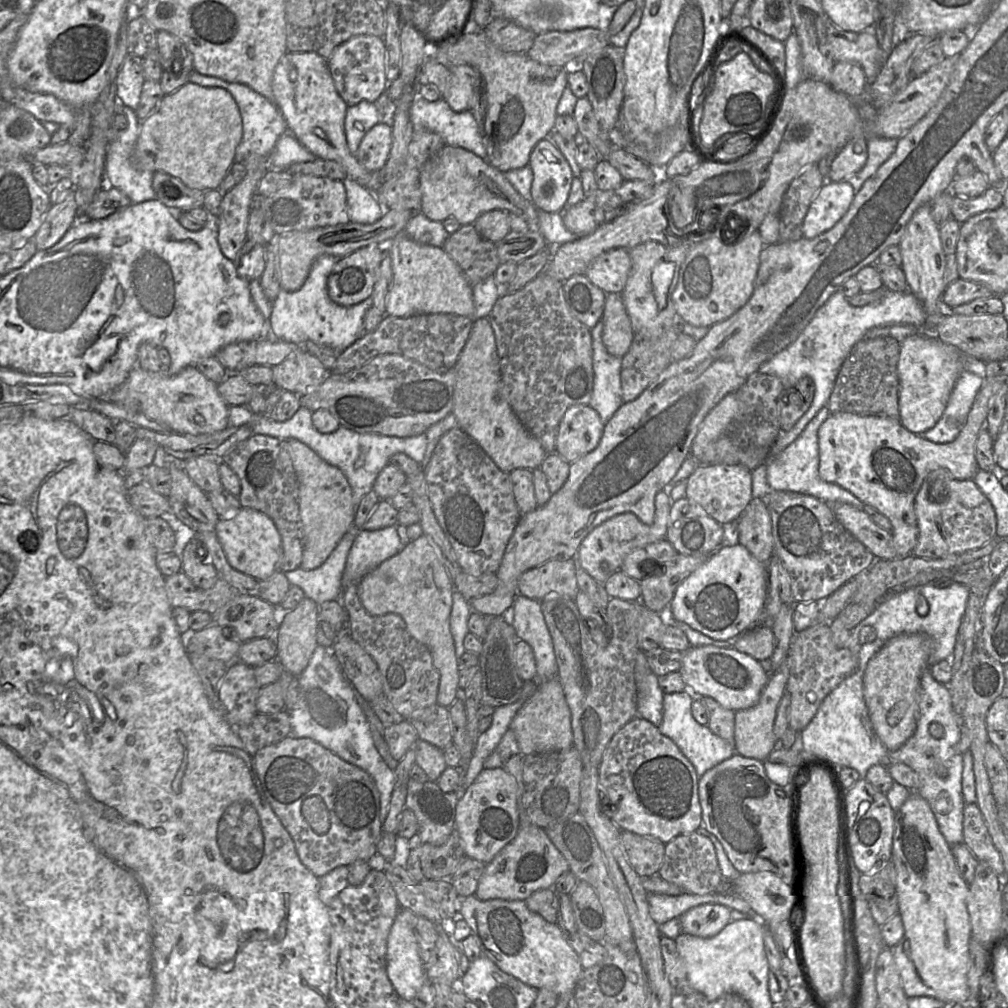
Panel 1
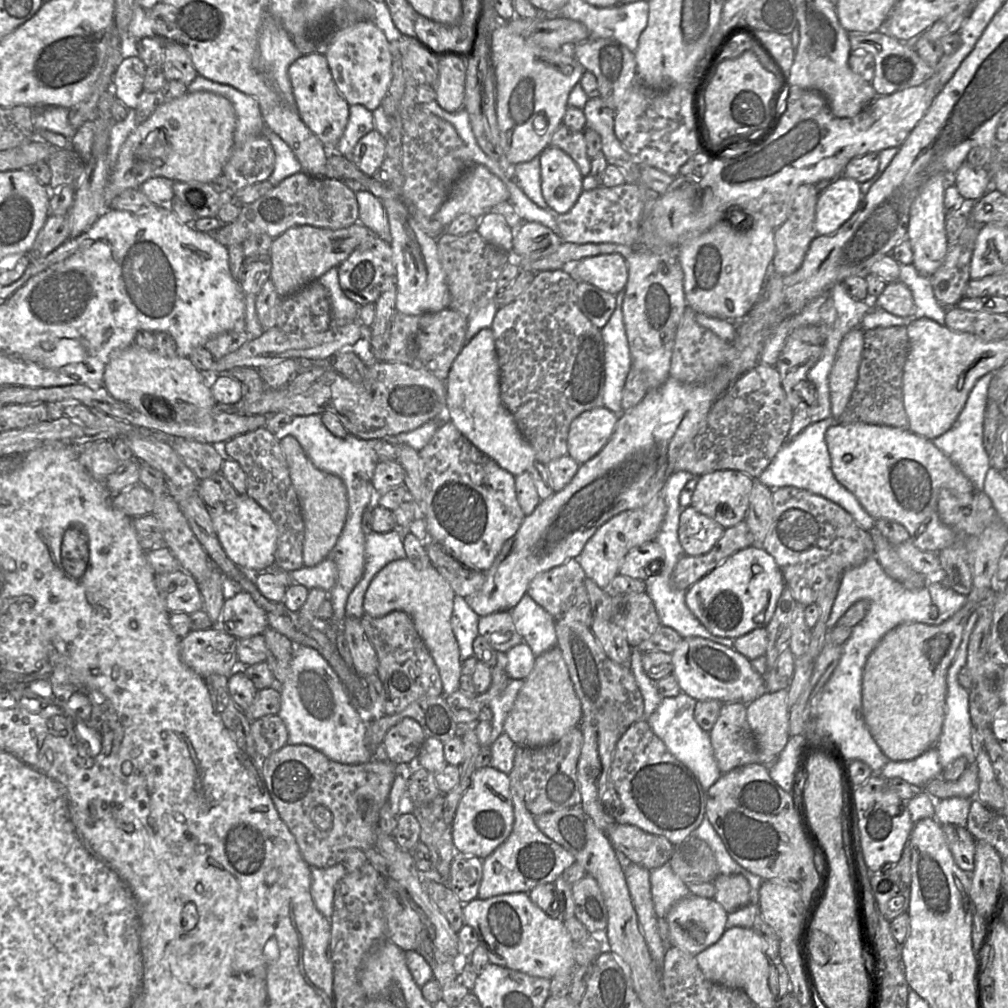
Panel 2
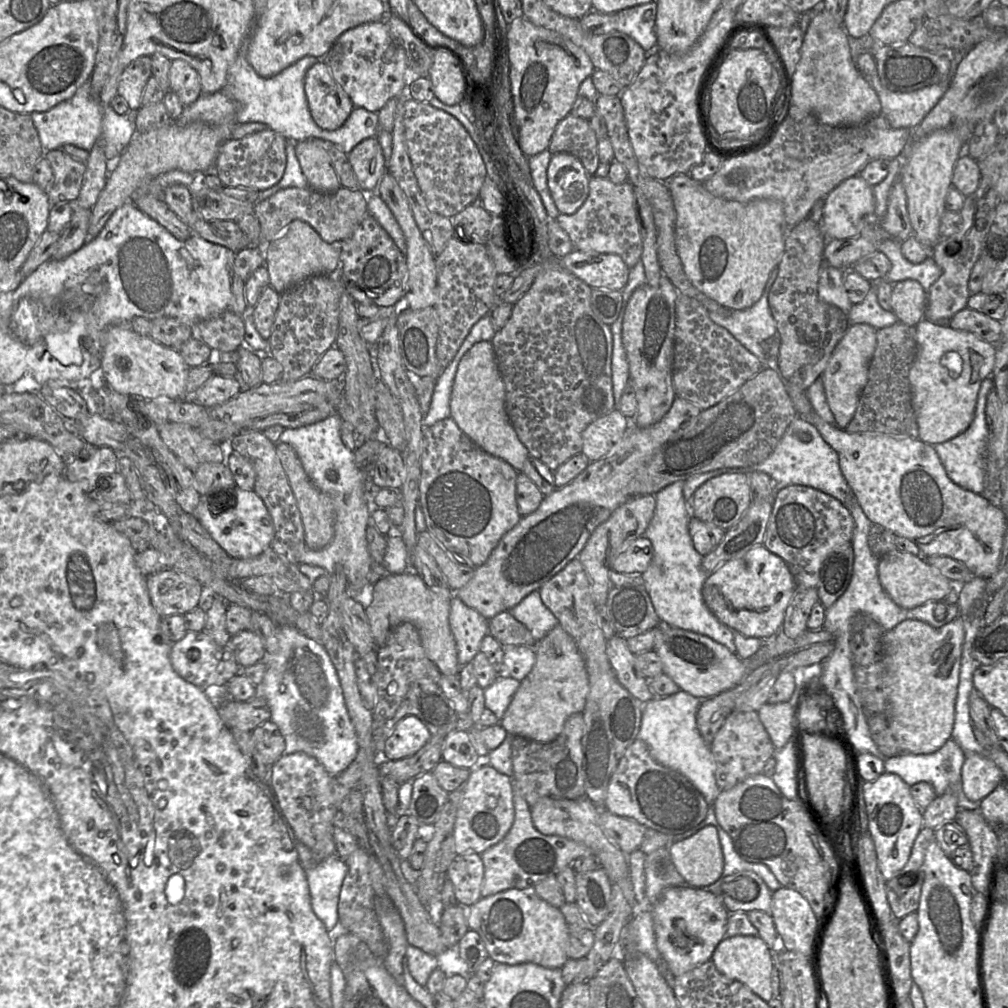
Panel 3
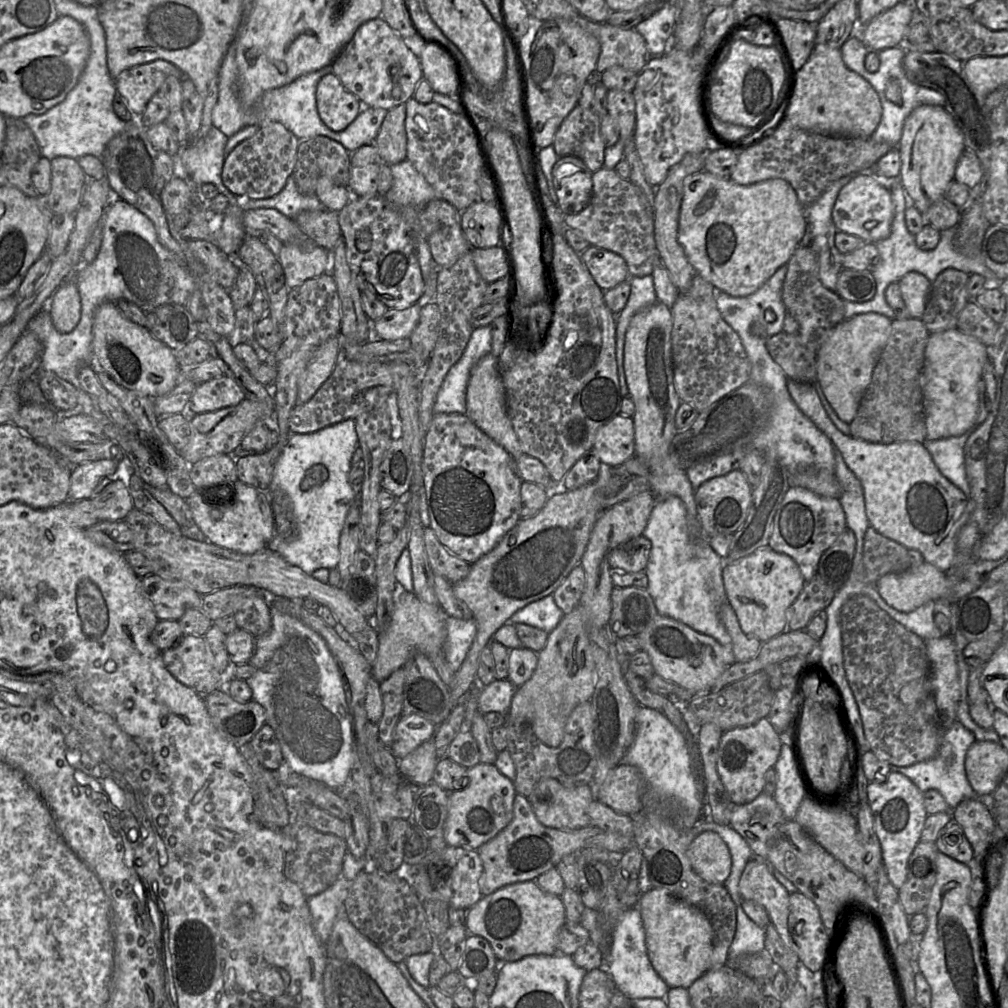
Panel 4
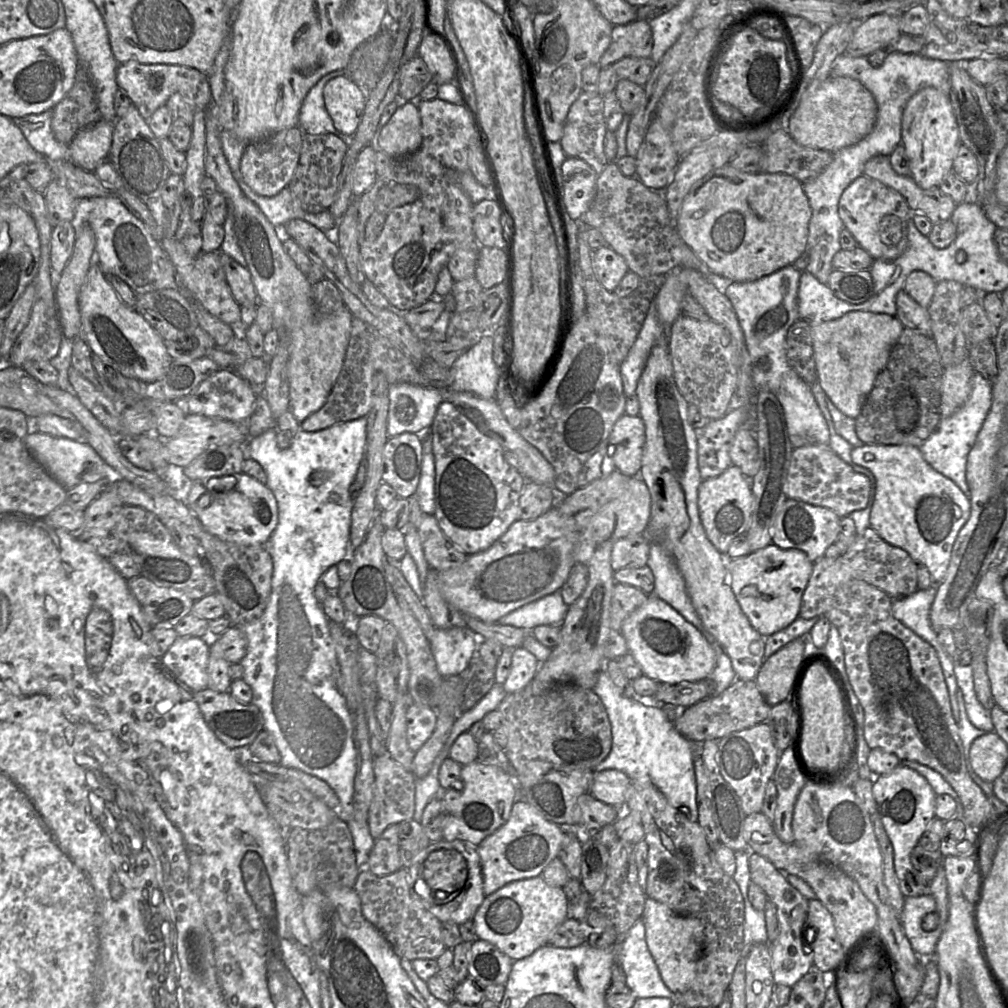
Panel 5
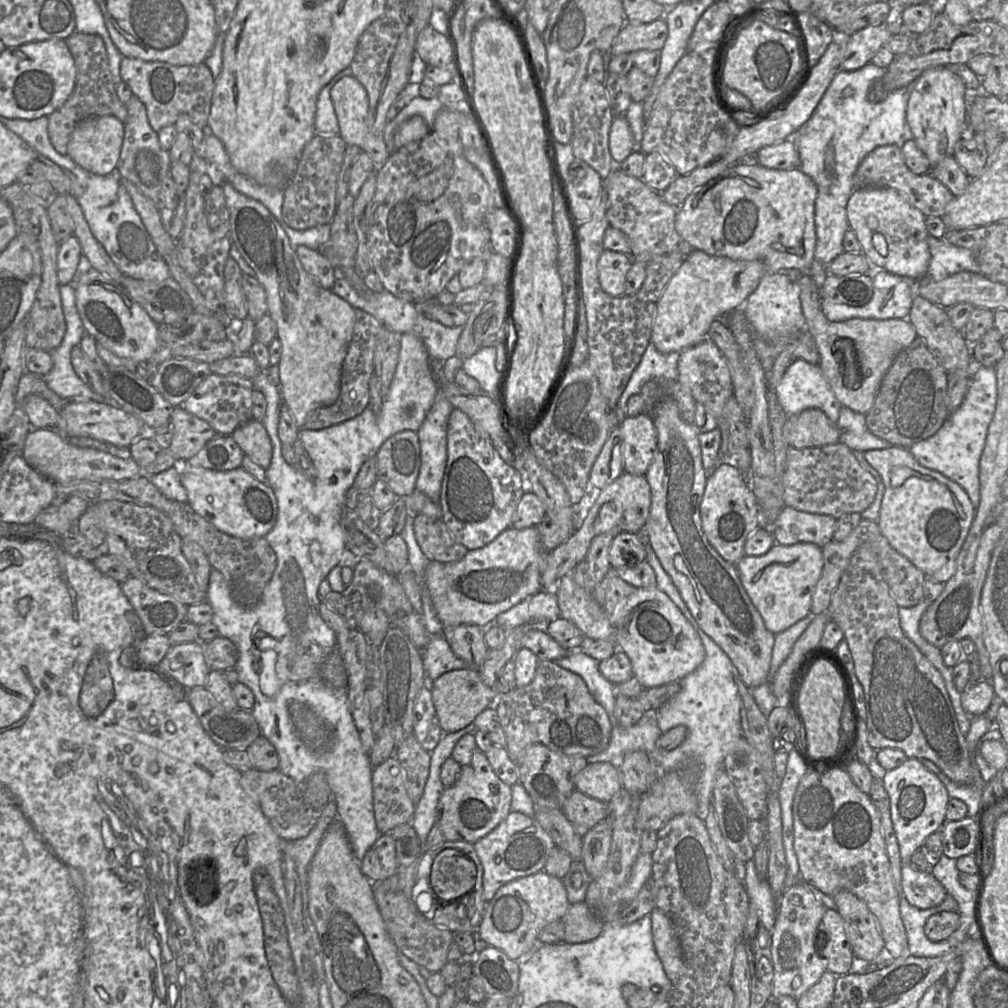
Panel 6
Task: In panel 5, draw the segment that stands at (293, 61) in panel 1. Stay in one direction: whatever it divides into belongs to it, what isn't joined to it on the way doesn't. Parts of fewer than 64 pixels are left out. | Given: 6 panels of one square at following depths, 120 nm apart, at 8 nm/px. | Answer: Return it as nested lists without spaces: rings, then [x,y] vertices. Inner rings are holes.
[[[348,76],[329,80],[323,88],[323,99],[335,128],[342,134],[353,136],[362,119],[365,94]]]

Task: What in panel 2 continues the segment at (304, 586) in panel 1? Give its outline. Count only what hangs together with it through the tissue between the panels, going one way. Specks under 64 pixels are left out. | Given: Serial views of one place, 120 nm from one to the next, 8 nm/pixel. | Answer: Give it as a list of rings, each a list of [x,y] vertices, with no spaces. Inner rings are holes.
[[[326,558],[312,567],[302,568],[290,572],[293,583],[305,586],[311,590],[321,588],[327,593],[331,591],[336,583],[338,568],[331,558]]]

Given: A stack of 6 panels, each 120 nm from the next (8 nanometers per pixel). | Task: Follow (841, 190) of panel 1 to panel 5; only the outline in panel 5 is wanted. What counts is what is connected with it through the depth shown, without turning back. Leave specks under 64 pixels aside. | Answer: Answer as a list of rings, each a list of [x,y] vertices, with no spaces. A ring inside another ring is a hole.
[[[865,175],[856,178],[844,190],[838,204],[844,228],[851,232],[858,245],[874,259],[888,261],[897,259],[907,249],[907,220],[913,216],[910,211],[907,200],[898,191]]]

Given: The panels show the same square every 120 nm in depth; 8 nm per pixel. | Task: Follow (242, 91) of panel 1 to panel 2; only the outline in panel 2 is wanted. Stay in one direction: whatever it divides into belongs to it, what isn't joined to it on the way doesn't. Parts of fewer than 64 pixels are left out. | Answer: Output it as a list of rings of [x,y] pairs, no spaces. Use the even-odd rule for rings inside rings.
[[[199,74],[187,86],[187,89],[188,92],[213,92],[224,96],[232,103],[236,113],[235,147],[240,146],[250,138],[263,136],[262,132],[266,126],[259,102],[253,96],[230,85],[211,81]]]

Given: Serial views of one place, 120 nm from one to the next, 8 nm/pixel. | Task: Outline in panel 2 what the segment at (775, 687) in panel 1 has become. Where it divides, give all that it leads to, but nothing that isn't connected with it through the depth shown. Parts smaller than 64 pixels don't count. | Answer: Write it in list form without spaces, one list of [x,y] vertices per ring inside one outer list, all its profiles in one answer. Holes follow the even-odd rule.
[[[764,692],[746,705],[746,718],[757,741],[758,763],[779,755],[790,738],[787,692]]]

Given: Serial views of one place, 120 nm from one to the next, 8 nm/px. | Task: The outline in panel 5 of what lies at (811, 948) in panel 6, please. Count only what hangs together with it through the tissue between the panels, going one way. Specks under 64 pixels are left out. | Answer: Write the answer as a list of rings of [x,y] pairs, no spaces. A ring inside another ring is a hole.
[[[750,850],[749,869],[751,882],[759,885],[769,901],[777,908],[779,935],[770,944],[773,979],[776,984],[793,987],[813,967],[813,955],[803,950],[803,929],[808,914],[808,899],[805,898],[764,856]]]

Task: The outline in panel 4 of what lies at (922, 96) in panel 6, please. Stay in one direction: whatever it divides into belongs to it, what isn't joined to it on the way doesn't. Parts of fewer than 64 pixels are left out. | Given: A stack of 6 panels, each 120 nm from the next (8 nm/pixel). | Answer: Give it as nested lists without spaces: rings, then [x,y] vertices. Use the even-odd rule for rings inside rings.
[[[922,105],[906,118],[898,144],[901,158],[899,181],[911,203],[924,216],[954,180],[958,160],[965,149],[964,139],[944,107]]]

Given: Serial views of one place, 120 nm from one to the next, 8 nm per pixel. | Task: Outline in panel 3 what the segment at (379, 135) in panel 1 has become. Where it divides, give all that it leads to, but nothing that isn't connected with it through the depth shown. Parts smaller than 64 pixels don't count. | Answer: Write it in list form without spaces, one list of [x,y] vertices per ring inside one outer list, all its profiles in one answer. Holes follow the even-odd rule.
[[[376,137],[365,139],[348,154],[348,160],[360,186],[371,191],[377,187],[386,172],[383,150]]]

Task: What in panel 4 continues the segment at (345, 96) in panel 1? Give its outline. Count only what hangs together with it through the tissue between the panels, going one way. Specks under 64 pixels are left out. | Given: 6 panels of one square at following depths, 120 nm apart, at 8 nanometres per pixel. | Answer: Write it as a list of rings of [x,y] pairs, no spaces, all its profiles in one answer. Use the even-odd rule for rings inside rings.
[[[377,17],[360,25],[331,64],[332,73],[342,85],[354,94],[363,106],[391,108],[405,104],[413,97],[418,83],[423,79],[419,57],[411,50],[398,32]]]

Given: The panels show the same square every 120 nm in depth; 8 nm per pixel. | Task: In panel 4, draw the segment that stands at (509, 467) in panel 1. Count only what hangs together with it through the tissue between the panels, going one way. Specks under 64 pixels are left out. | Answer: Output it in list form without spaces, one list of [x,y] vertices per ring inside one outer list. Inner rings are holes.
[[[491,353],[483,356],[471,370],[466,391],[465,414],[485,434],[505,448],[513,458],[518,458],[523,454],[521,444],[507,414],[505,388],[498,368],[498,358]]]

